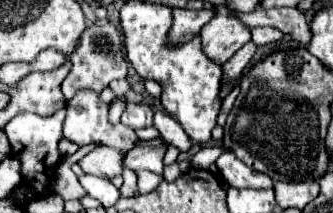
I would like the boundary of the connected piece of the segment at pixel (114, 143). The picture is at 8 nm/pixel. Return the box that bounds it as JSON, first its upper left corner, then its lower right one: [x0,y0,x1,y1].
[63,90,139,152]

